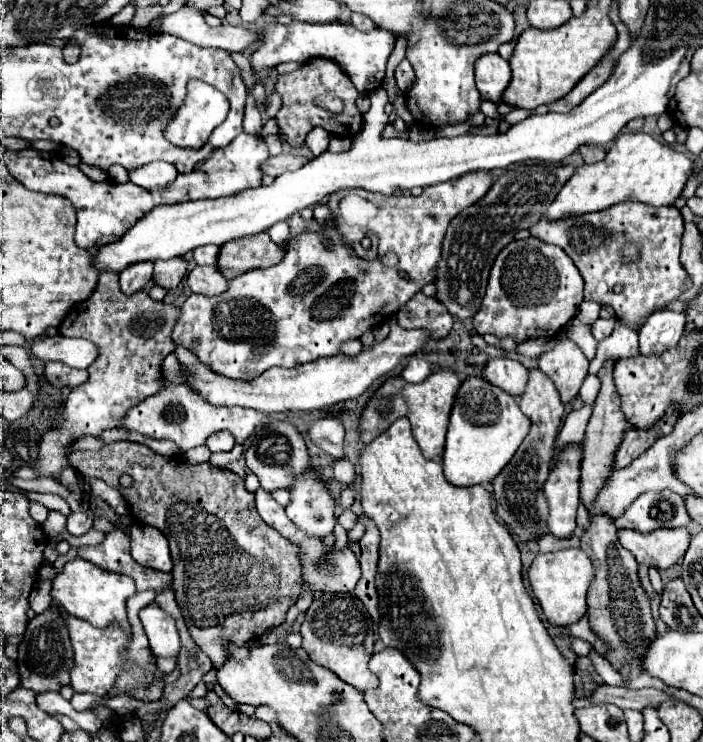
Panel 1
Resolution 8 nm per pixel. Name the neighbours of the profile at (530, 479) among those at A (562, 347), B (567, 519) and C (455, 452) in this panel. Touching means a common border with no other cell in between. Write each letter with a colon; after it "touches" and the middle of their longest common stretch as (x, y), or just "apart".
A: touches (552, 383)
B: touches (546, 502)
C: touches (522, 440)

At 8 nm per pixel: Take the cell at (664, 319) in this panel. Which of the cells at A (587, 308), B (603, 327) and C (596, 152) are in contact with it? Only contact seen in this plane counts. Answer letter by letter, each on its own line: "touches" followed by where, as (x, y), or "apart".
A: apart
B: apart
C: apart

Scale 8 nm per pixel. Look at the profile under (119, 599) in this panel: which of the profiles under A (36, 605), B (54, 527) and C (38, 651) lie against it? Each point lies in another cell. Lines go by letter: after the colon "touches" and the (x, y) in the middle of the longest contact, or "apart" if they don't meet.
A: touches (51, 593)
B: apart
C: touches (61, 607)

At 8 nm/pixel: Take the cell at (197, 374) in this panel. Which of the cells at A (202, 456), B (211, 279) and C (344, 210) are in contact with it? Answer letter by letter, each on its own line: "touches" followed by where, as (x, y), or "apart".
A: apart
B: apart
C: touches (259, 375)

